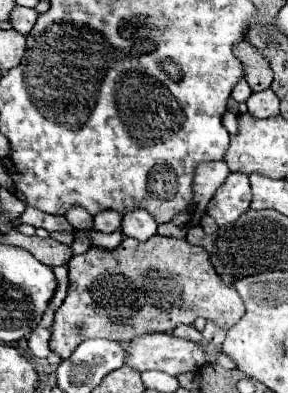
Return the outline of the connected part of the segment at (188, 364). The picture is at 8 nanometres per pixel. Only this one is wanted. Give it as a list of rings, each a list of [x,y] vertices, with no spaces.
[[[159,332],[133,338],[125,344],[125,352],[125,364],[137,372],[163,370],[171,376],[179,376],[205,364],[201,344]]]

